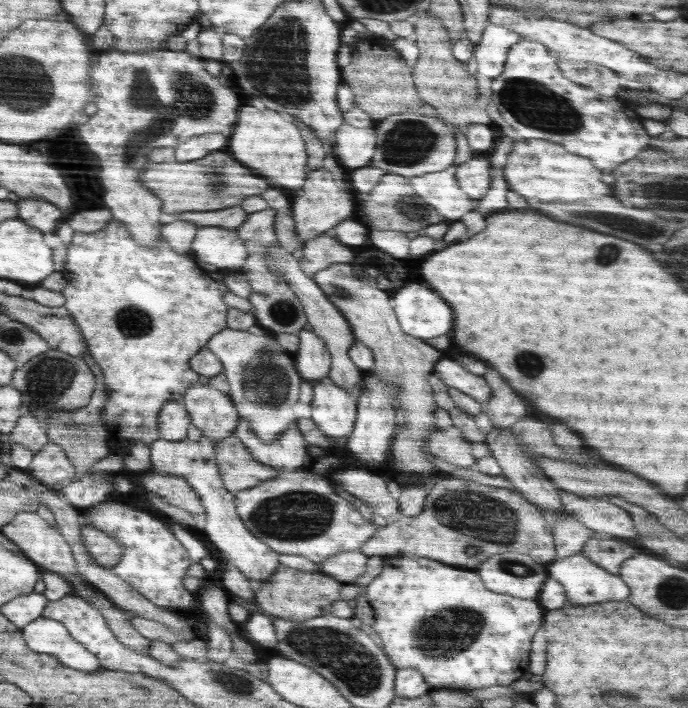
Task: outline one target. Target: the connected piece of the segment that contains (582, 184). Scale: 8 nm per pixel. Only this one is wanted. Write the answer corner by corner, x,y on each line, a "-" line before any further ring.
518,140
510,152
504,178
510,184
510,190
520,196
534,196
538,200
586,200
610,196
610,186
600,180
600,170
580,156
572,156
561,144
545,140

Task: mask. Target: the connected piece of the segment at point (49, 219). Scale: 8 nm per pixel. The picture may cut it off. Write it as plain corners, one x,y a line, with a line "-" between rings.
22,197
19,198
17,207
17,219
30,228
40,230
42,234
54,233
66,222
66,216
60,209
44,199

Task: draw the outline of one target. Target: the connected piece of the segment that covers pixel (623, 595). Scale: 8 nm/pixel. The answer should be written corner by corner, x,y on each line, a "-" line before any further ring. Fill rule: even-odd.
582,553
554,560
547,567
549,577
554,578
560,584
564,584
567,604
572,606
586,606
599,602
619,601
629,598
628,585
620,578
619,574
615,575
600,568
600,566
586,558

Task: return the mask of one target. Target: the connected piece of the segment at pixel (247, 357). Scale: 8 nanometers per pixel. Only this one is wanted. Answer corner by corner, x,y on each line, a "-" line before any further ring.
224,330
211,336
208,348
221,360
223,372
227,376
229,397
234,403
240,419
246,419
254,436
263,441
273,441
296,423
296,402
299,397
301,376
297,371
293,356
278,344
270,331
257,336
249,331

